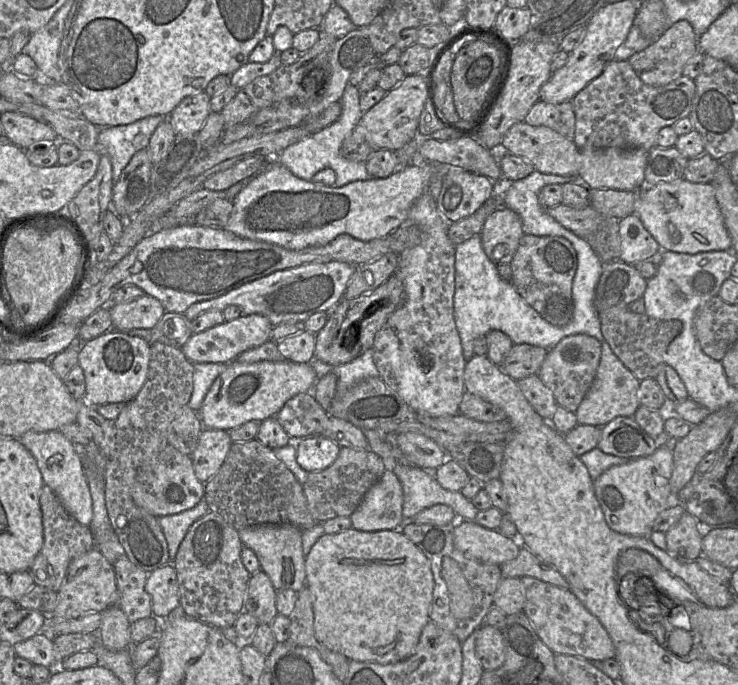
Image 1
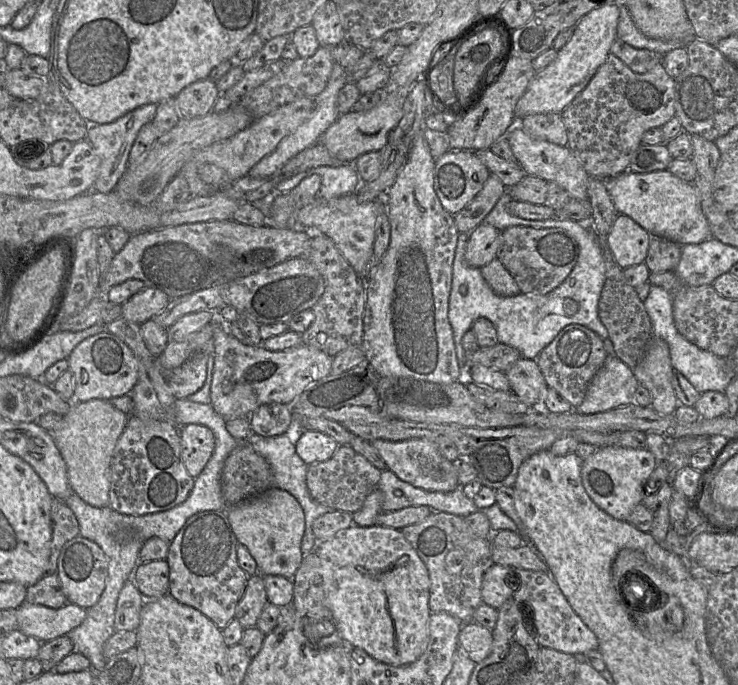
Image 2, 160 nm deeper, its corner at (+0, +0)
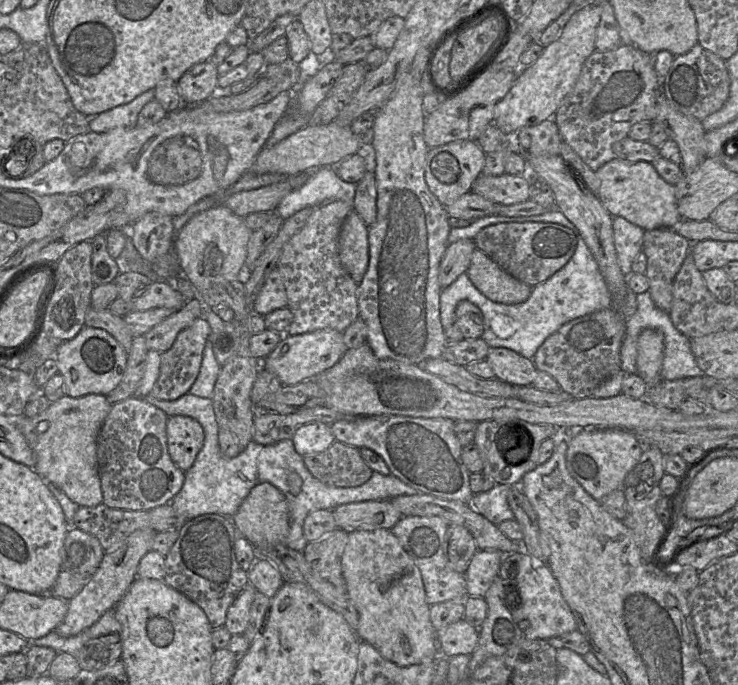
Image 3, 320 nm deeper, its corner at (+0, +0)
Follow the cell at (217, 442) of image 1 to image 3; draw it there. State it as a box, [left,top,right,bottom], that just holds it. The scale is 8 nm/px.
[166,416,204,471]

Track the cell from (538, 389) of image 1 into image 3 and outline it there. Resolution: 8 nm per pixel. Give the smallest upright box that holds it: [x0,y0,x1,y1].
[485,347,536,386]

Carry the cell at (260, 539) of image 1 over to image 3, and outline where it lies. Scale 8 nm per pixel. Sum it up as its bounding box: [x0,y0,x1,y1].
[231,482,290,548]

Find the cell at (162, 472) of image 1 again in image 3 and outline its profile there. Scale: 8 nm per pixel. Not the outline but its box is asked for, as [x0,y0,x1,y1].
[97,396,185,511]

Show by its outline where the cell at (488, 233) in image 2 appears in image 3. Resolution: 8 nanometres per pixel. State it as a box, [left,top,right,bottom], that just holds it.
[438,239,475,289]

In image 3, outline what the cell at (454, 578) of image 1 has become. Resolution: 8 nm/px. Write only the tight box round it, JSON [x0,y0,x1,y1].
[445,524,478,573]

